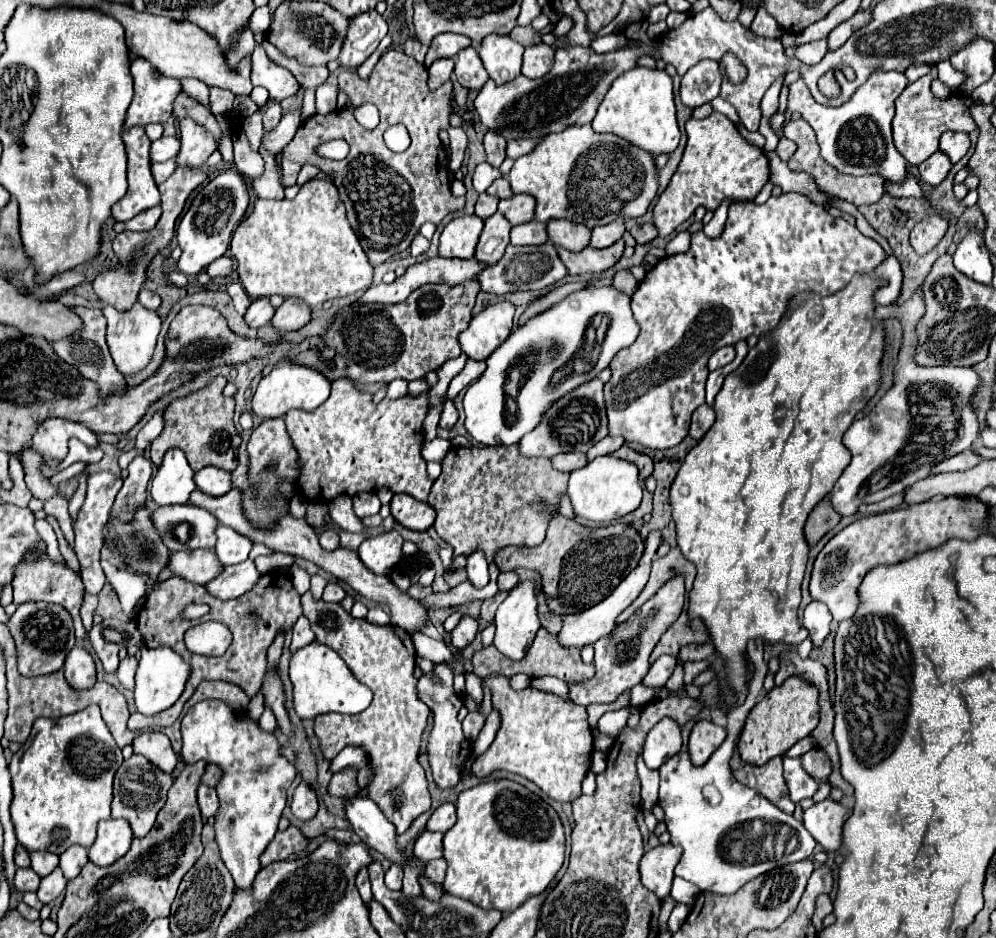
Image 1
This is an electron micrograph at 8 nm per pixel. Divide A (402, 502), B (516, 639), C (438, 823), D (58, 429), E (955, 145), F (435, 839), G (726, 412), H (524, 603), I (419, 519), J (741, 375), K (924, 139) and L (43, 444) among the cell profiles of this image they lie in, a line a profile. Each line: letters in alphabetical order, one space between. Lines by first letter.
A I
B H
C
D L
E
F
G J
K

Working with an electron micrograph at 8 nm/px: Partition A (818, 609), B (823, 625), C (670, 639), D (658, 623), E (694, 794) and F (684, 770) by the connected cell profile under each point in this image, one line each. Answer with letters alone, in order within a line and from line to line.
A B
C
D
E F

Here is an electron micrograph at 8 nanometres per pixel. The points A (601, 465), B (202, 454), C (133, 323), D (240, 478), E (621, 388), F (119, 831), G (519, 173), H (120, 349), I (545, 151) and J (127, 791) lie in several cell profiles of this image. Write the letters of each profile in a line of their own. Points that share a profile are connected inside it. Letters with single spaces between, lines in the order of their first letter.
A
B
C H
D
E
F
G I
J

